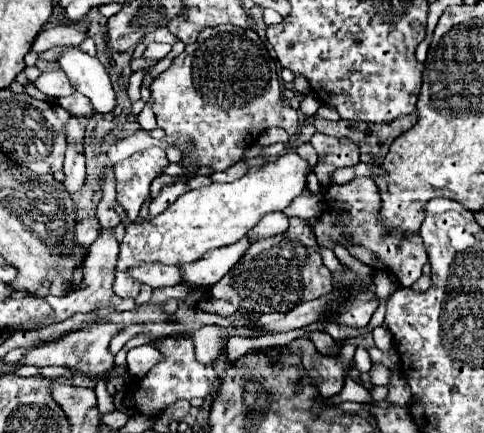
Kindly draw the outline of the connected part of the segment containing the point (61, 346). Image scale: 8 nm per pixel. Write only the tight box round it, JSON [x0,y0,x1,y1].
[17,324,119,376]

